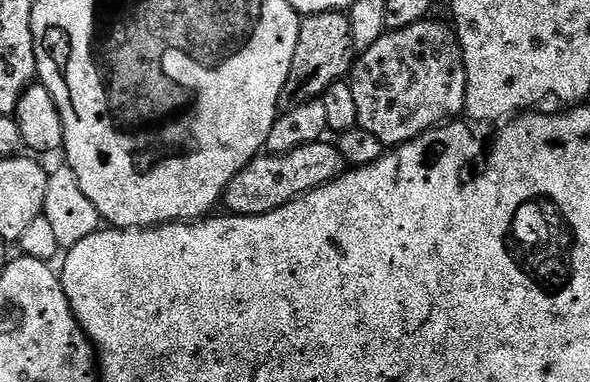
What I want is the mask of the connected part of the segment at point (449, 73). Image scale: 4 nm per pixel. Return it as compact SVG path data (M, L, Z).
M429 17L418 21L414 25L406 25L406 29L387 30L382 37L378 37L378 41L374 41L374 45L370 45L370 49L359 52L358 58L352 64L350 84L354 93L355 108L358 109L358 125L362 129L366 129L366 133L370 133L373 137L378 137L378 141L382 141L385 148L395 149L401 147L403 143L408 143L411 139L417 139L422 133L455 120L452 119L455 115L458 115L458 117L464 115L464 102L466 101L466 69L464 68L464 58L462 57L460 41L456 37L455 30L447 22L445 23L439 23L436 17Z

